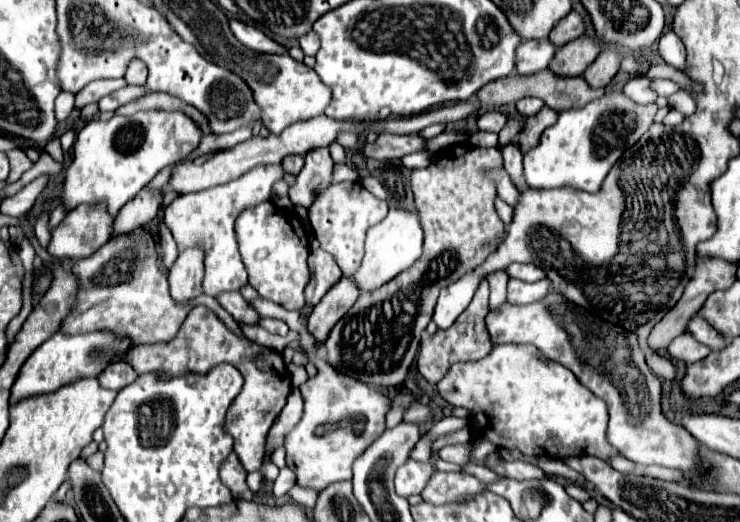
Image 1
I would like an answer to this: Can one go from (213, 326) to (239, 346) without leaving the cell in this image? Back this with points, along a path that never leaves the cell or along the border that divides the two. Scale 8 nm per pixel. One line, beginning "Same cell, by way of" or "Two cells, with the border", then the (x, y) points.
Same cell, by way of (221, 330)

